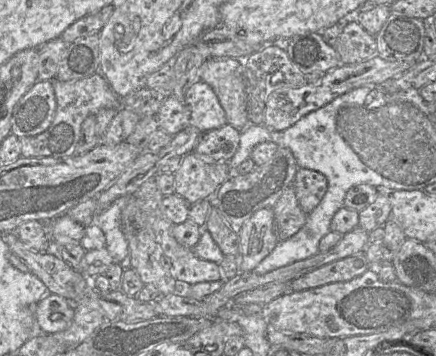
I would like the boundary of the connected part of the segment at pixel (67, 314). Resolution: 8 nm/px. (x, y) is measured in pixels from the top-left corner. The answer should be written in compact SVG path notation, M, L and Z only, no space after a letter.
M48 294L36 303L34 316L45 334L54 334L67 330L74 318L74 309L60 295Z

